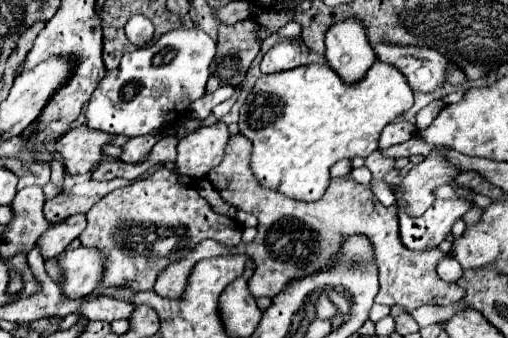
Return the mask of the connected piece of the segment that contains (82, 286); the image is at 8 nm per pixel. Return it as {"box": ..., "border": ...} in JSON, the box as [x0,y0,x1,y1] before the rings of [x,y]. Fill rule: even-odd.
{"box":[55,248,103,300],"border":[[[67,248],[55,260],[59,268],[63,268],[65,278],[61,284],[61,294],[69,300],[91,294],[103,276],[103,260],[95,248]]]}

